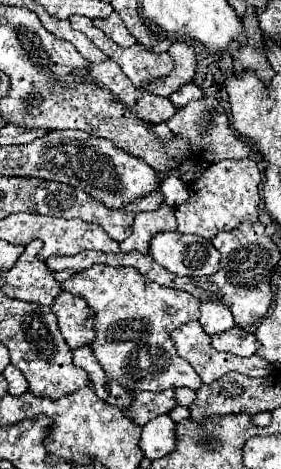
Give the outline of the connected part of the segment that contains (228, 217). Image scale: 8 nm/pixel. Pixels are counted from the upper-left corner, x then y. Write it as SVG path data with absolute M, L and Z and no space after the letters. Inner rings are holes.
M242 158L242 160L222 160L210 164L210 170L202 174L198 182L188 186L188 200L176 208L178 218L178 232L180 234L198 234L206 240L212 240L214 234L222 230L234 230L242 222L256 222L258 220L258 184L260 184L260 170L256 160Z

